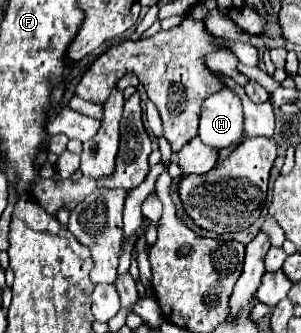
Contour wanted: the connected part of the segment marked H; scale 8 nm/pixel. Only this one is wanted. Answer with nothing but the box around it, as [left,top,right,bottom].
[198,88,244,150]

